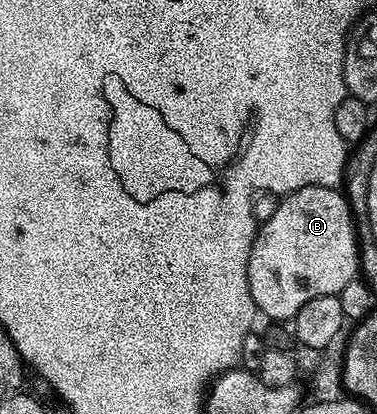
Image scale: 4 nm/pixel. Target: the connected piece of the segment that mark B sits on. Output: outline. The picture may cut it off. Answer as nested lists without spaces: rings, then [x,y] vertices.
[[[307,186],[301,190],[293,190],[290,194],[285,194],[278,201],[274,216],[270,220],[259,223],[256,239],[252,242],[250,248],[250,260],[248,261],[248,283],[250,284],[250,296],[254,300],[257,311],[261,315],[266,316],[268,320],[292,320],[295,318],[299,309],[304,304],[314,300],[318,296],[330,296],[331,294],[339,295],[342,288],[346,288],[346,284],[350,284],[350,280],[358,277],[360,269],[360,251],[356,240],[356,223],[352,220],[352,210],[348,205],[348,199],[339,189],[331,186]]]

